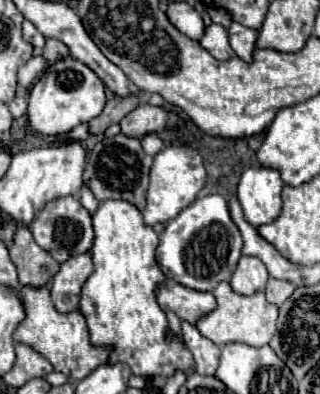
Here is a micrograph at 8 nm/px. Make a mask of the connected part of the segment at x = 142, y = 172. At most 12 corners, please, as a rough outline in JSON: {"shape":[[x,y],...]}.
{"shape":[[116,134],[88,154],[84,184],[100,202],[146,204],[152,156]]}

